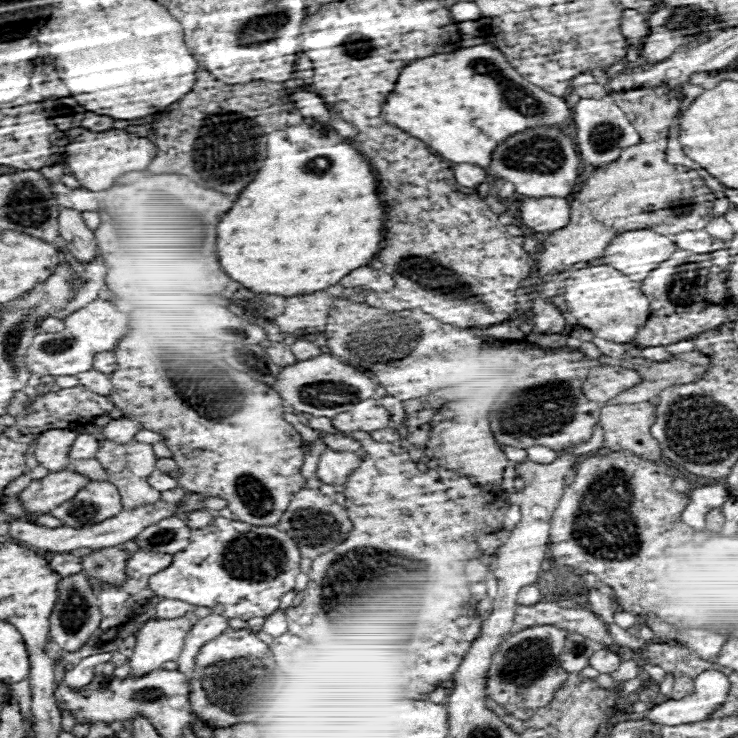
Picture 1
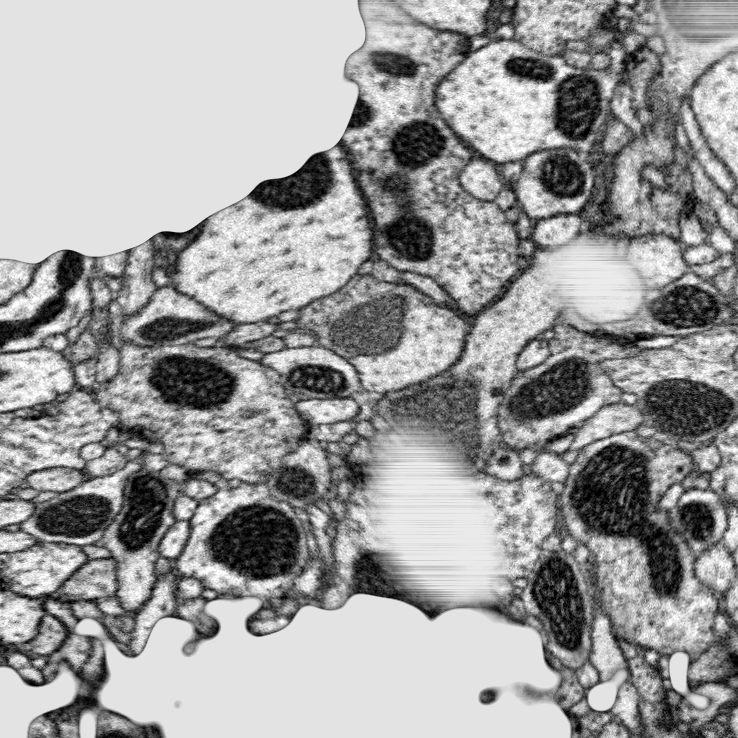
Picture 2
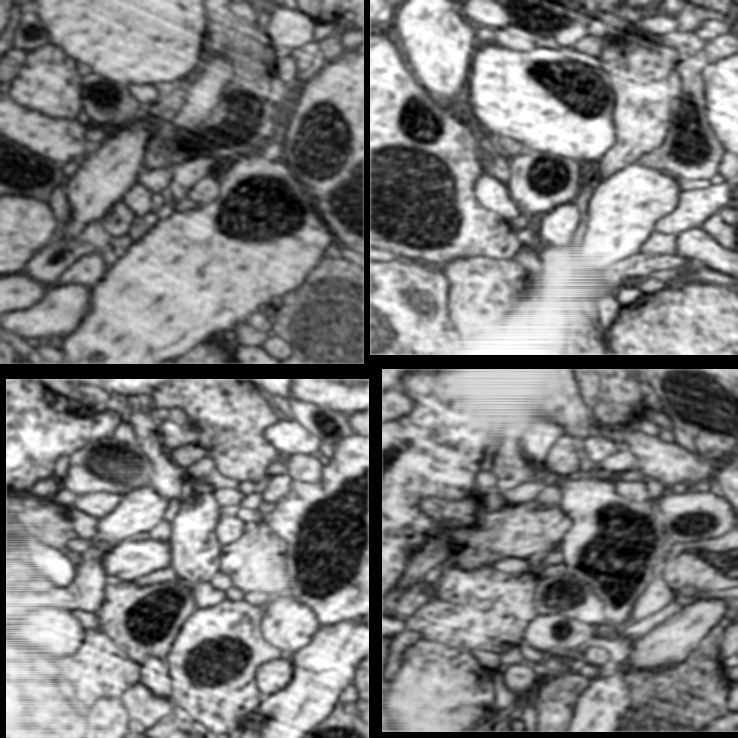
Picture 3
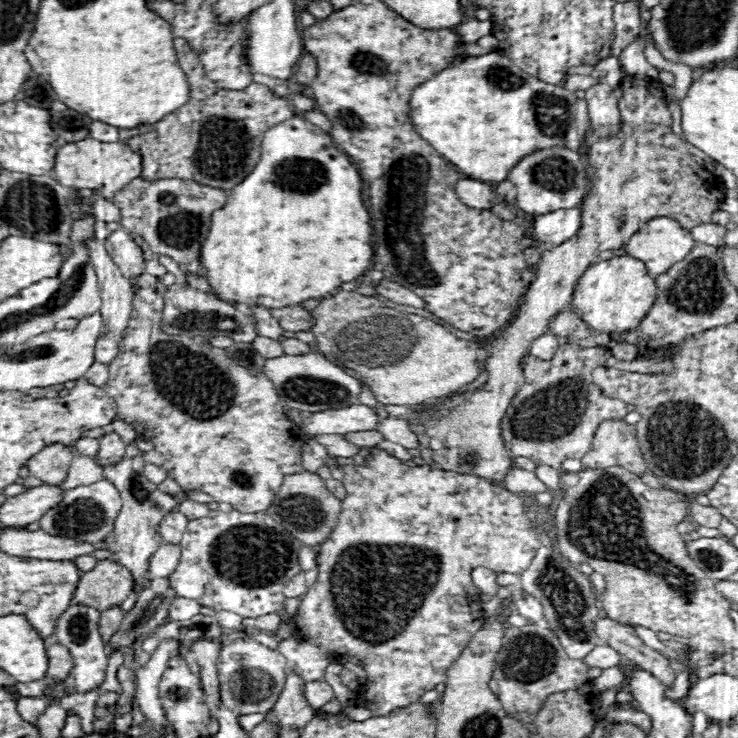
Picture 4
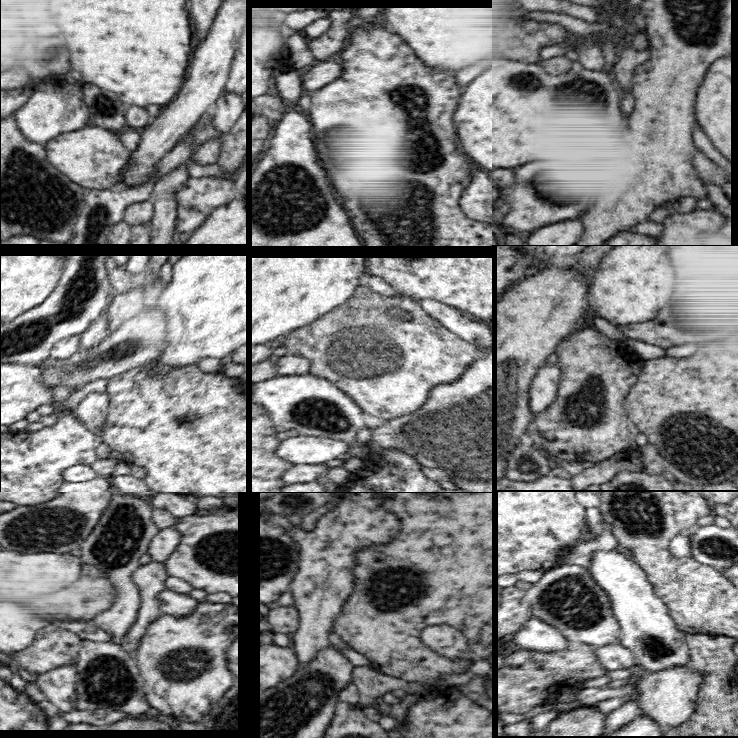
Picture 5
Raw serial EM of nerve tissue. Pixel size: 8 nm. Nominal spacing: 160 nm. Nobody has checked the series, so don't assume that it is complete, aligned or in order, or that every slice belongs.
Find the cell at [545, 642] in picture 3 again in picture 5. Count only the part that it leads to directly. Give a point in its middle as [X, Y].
[536, 636]

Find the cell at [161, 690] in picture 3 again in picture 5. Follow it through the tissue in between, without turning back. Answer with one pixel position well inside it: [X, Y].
[121, 539]

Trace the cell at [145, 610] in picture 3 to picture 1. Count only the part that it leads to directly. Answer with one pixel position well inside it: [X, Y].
[107, 567]

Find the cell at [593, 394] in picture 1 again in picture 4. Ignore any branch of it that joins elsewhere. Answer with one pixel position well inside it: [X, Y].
[691, 423]

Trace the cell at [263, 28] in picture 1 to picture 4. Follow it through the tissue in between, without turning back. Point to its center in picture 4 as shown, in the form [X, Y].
[221, 47]

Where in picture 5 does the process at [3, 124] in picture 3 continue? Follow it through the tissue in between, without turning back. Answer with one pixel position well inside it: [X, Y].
[94, 158]

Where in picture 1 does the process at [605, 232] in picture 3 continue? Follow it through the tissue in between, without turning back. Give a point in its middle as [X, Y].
[613, 307]

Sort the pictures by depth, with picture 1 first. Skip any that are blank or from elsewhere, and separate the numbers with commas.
1, 4, 2, 5, 3

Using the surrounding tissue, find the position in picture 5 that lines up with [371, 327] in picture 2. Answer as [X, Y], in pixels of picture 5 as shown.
[374, 348]

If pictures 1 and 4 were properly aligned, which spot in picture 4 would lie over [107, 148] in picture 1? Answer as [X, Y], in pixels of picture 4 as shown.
[106, 158]

